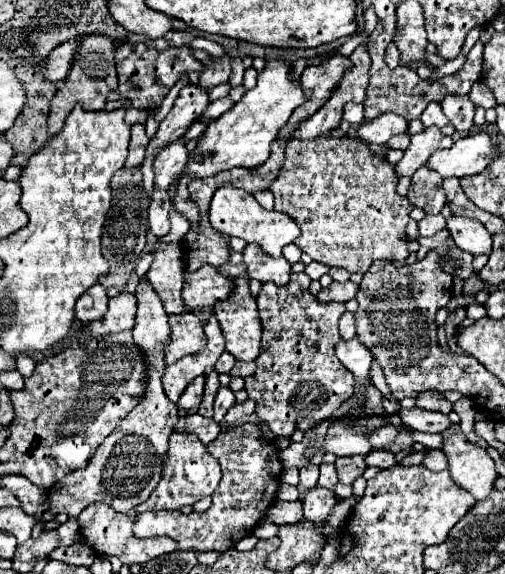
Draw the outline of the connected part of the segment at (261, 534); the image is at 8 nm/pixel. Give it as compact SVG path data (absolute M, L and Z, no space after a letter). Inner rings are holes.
M265 517L261 523L257 523L257 527L251 531L251 535L255 535L257 539L267 539L267 537L275 537L277 531L279 531L279 527Z

